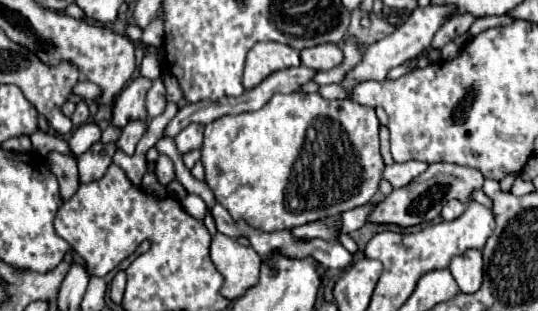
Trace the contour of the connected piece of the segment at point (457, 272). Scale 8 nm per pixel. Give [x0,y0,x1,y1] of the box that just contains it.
[450,249,482,293]

